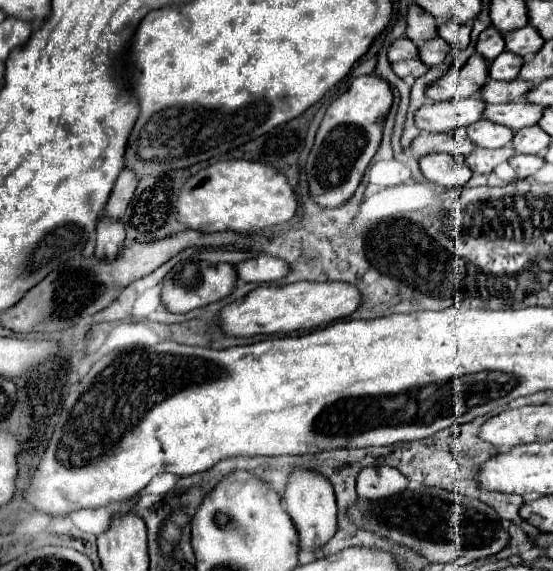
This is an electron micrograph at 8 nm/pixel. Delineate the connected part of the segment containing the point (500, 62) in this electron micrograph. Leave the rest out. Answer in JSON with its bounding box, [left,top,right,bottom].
[490,51,524,81]

